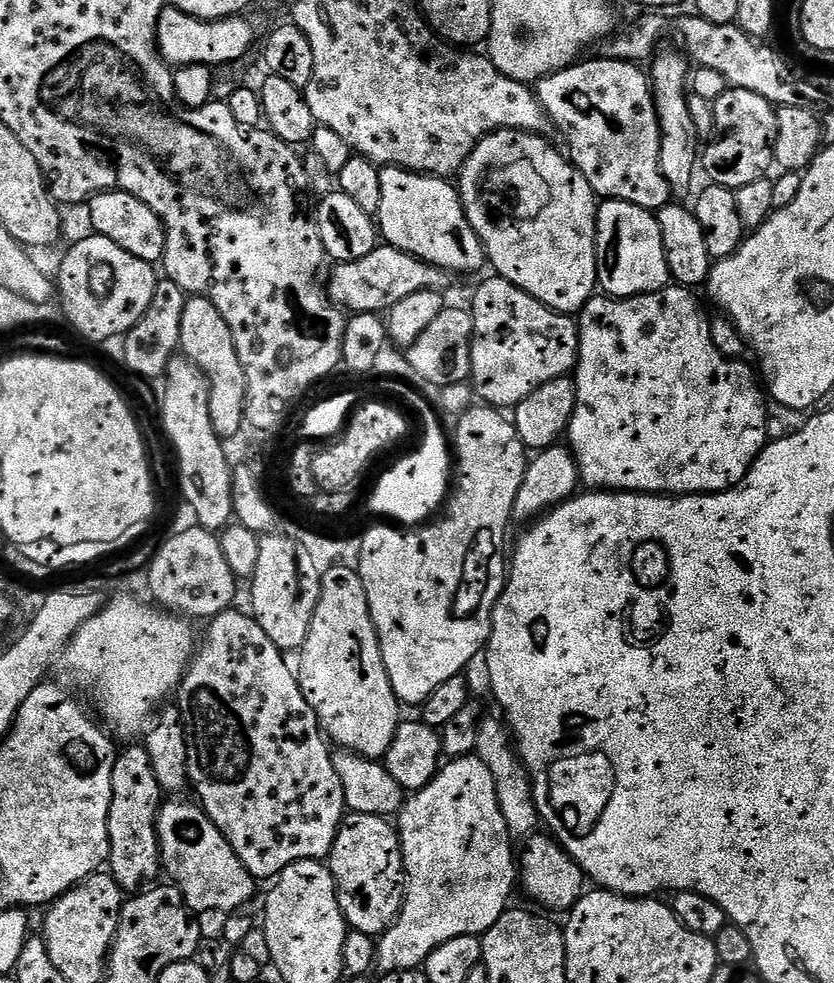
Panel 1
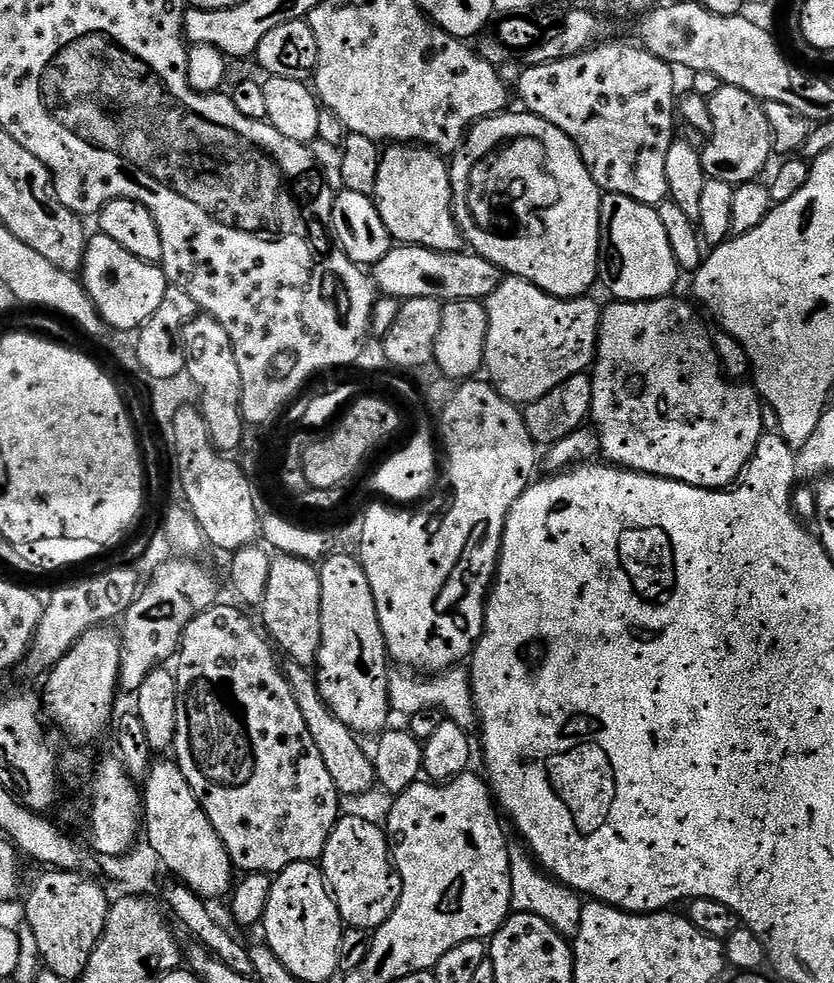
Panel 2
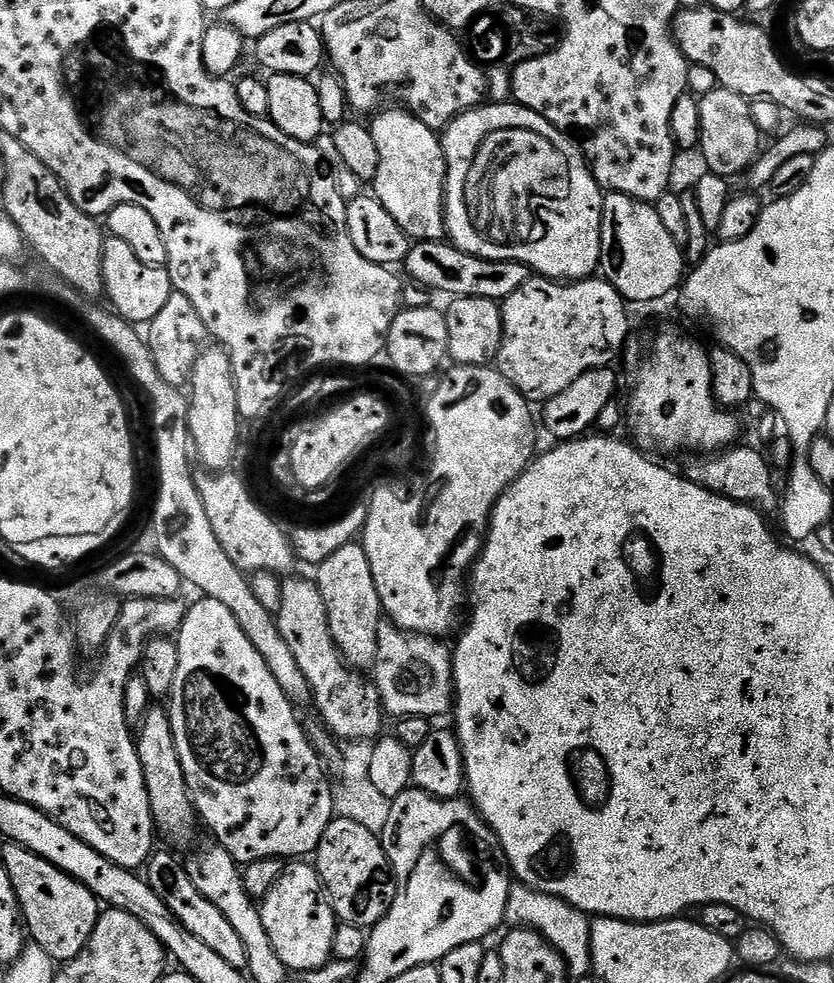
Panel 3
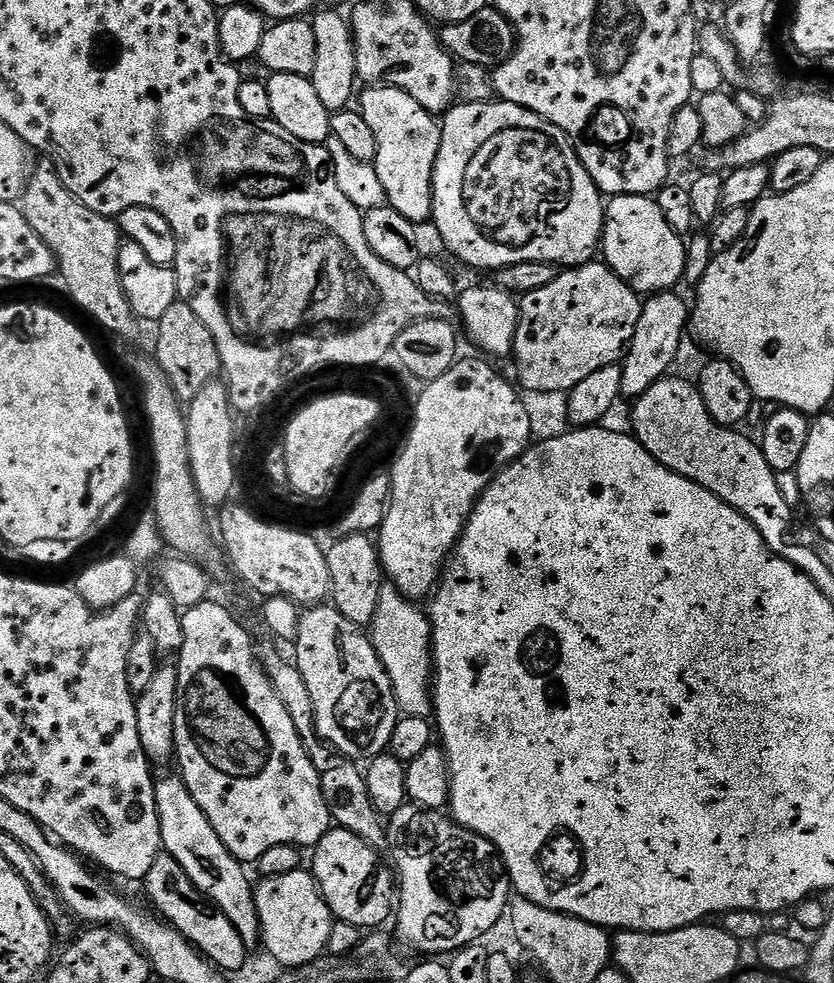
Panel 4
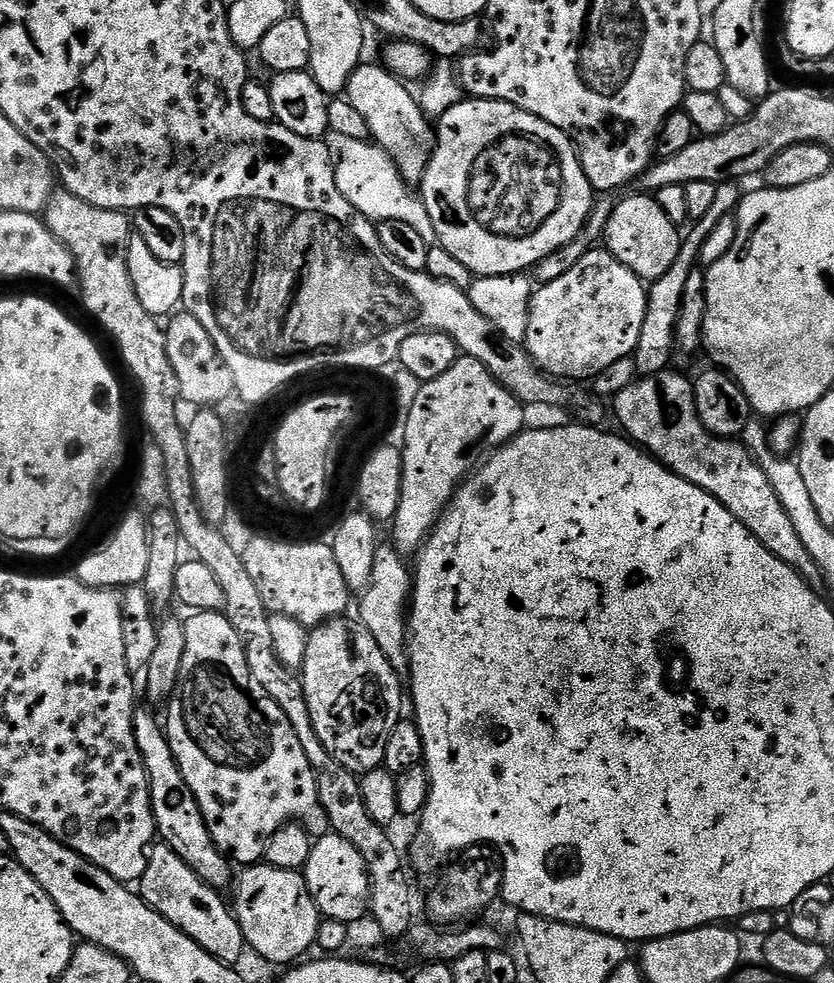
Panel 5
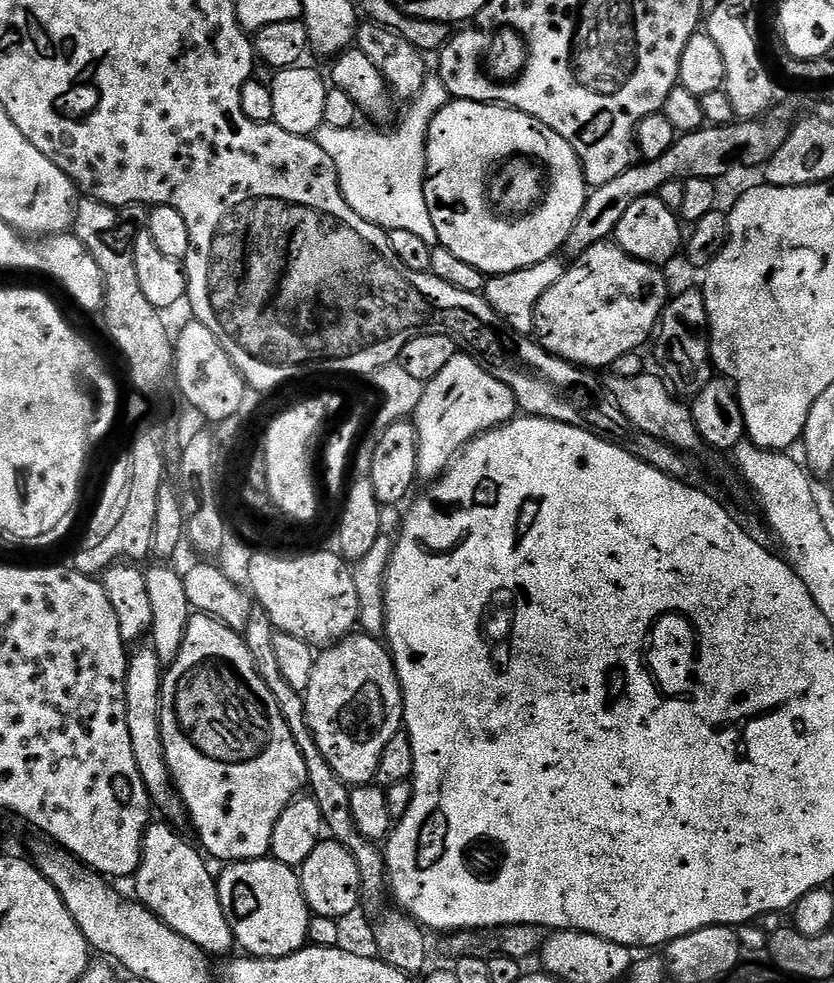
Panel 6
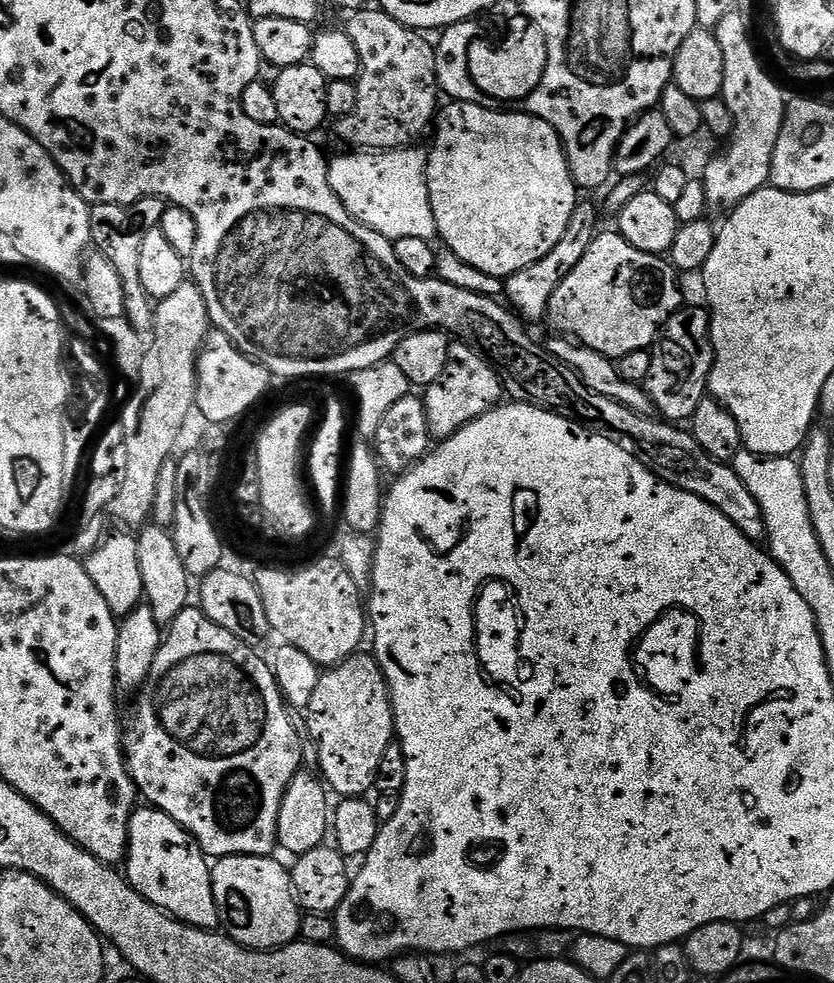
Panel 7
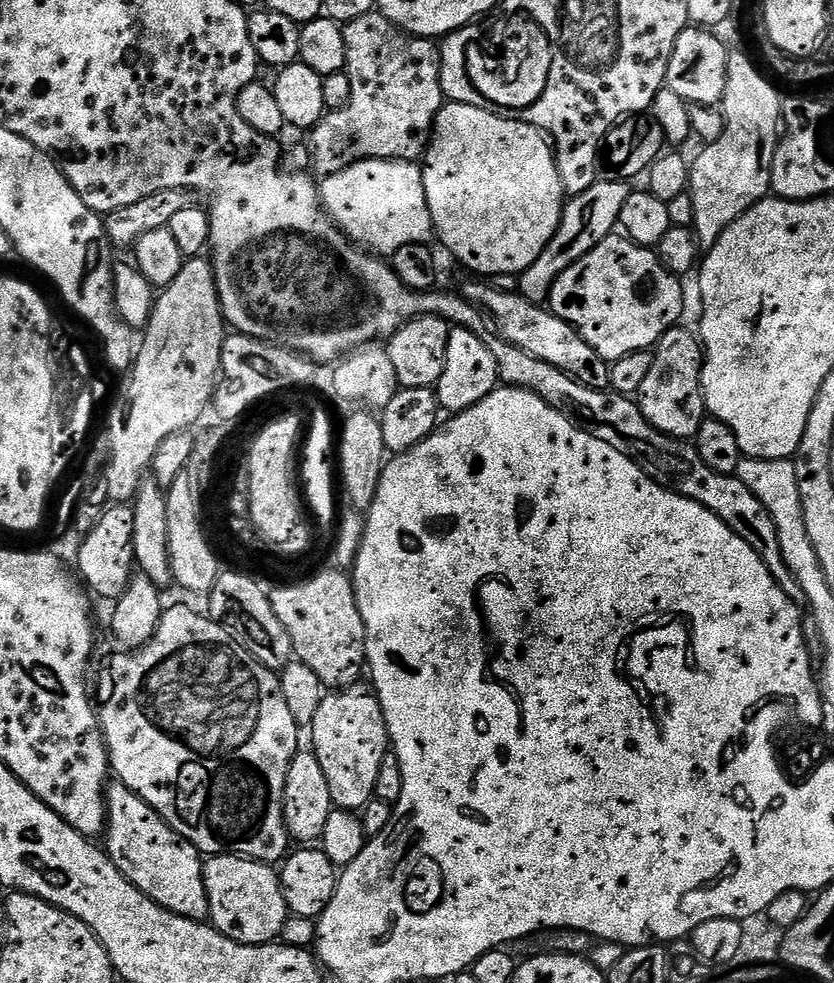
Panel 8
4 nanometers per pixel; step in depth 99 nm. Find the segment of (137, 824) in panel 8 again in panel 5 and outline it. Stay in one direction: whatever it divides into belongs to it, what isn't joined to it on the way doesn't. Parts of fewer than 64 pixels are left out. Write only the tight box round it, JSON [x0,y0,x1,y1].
[138,843,246,965]

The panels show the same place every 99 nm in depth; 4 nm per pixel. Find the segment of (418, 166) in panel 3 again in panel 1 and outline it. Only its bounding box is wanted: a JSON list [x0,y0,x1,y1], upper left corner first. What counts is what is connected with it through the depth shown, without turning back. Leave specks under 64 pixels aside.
[378,166,486,274]

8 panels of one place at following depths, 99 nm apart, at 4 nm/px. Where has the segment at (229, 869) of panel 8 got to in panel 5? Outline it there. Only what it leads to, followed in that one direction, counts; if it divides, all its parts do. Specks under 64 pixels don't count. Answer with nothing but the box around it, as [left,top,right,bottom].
[234,862,322,966]

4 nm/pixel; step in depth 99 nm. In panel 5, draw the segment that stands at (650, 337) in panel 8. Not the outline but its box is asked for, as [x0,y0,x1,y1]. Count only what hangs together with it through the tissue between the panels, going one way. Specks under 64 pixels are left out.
[522,246,648,382]

